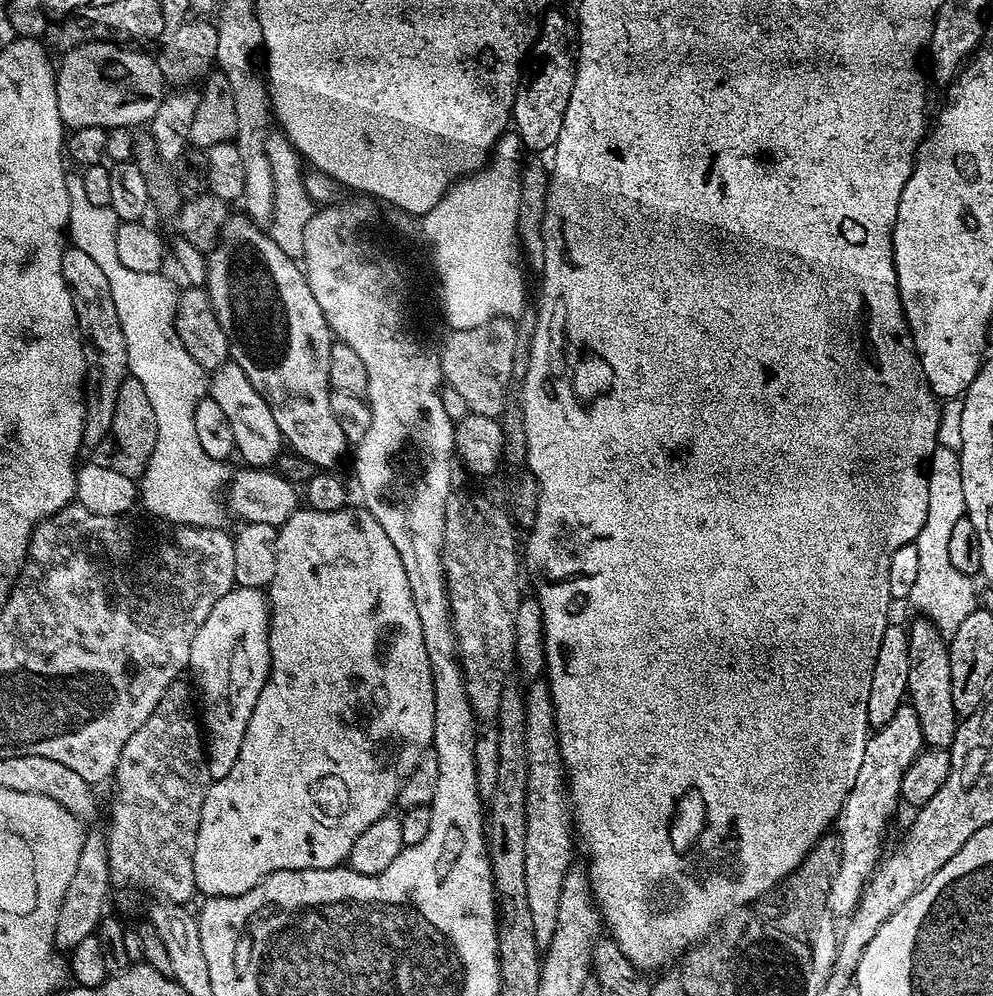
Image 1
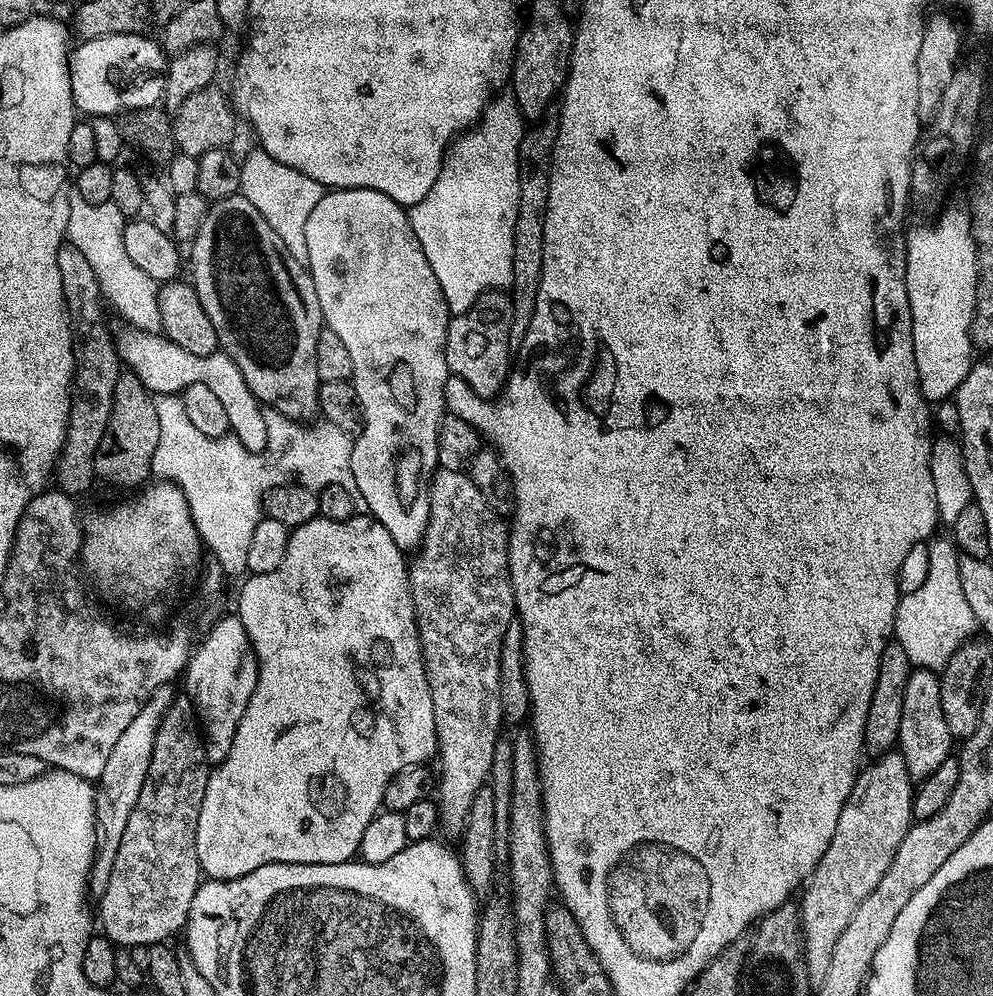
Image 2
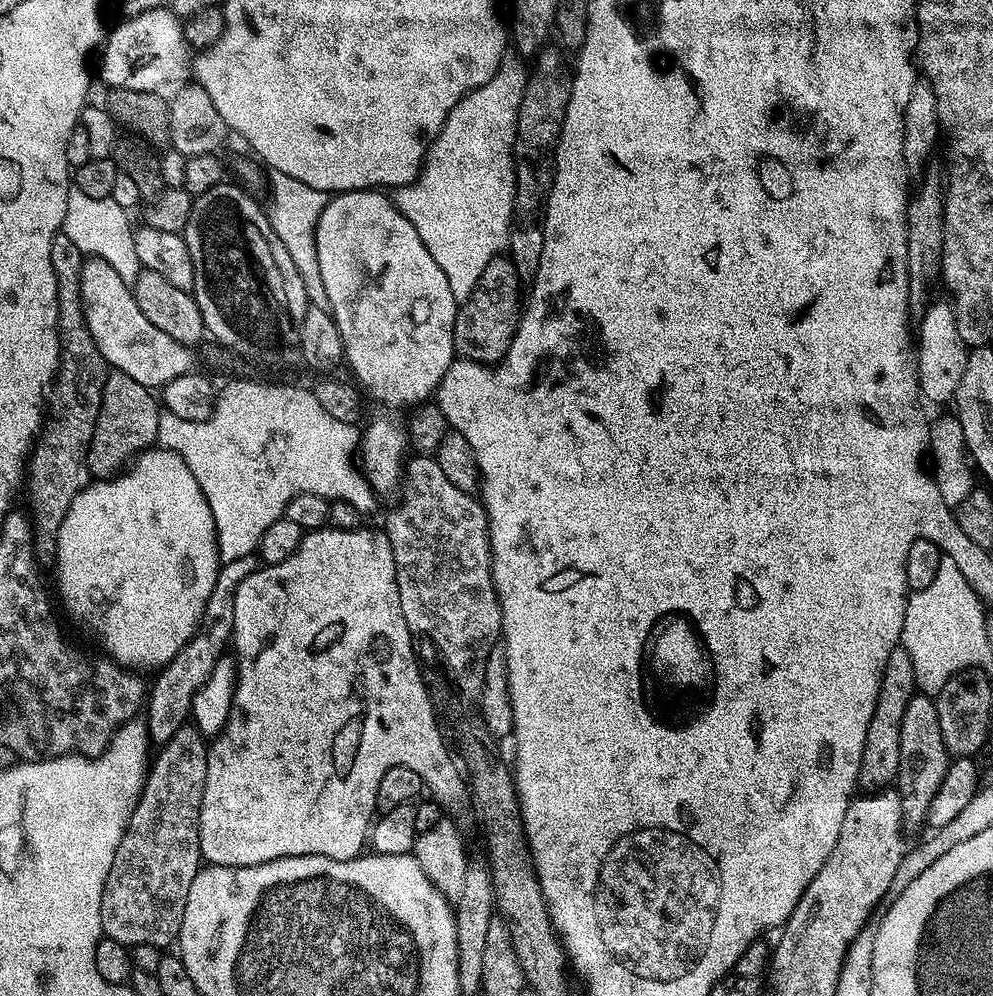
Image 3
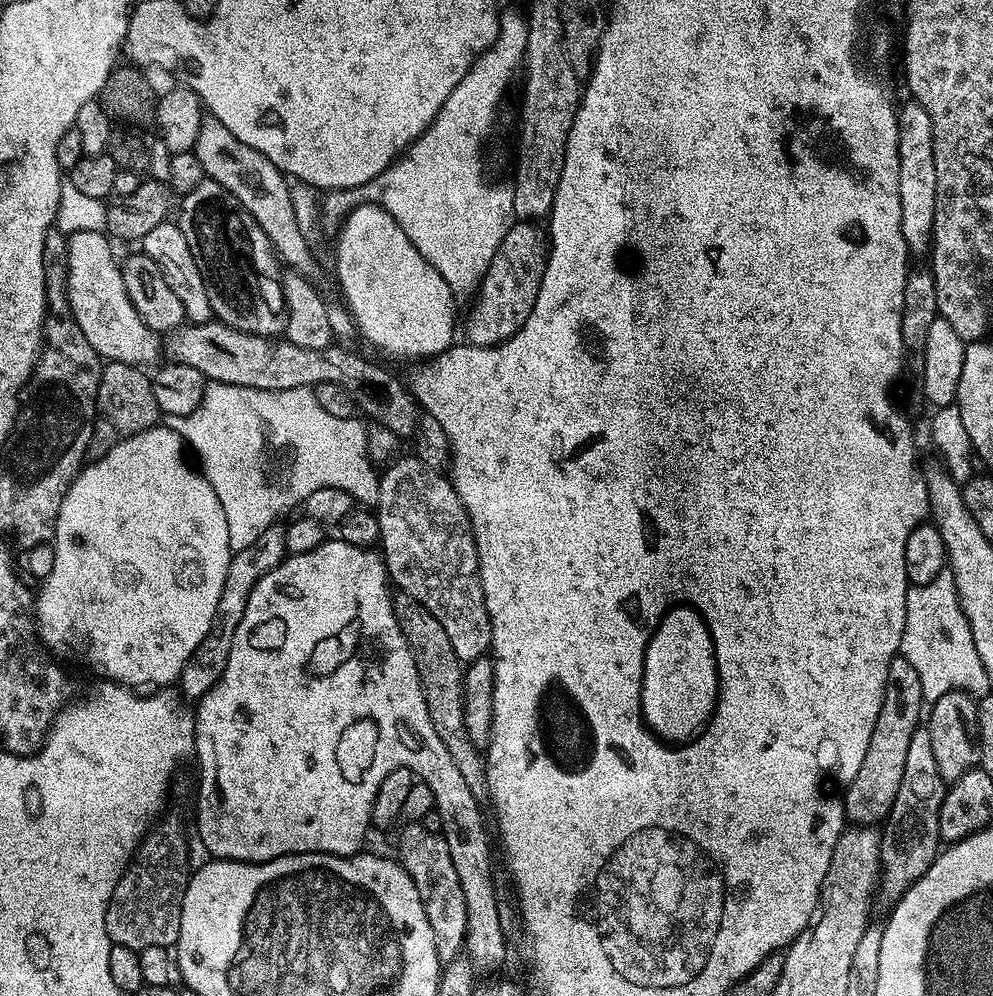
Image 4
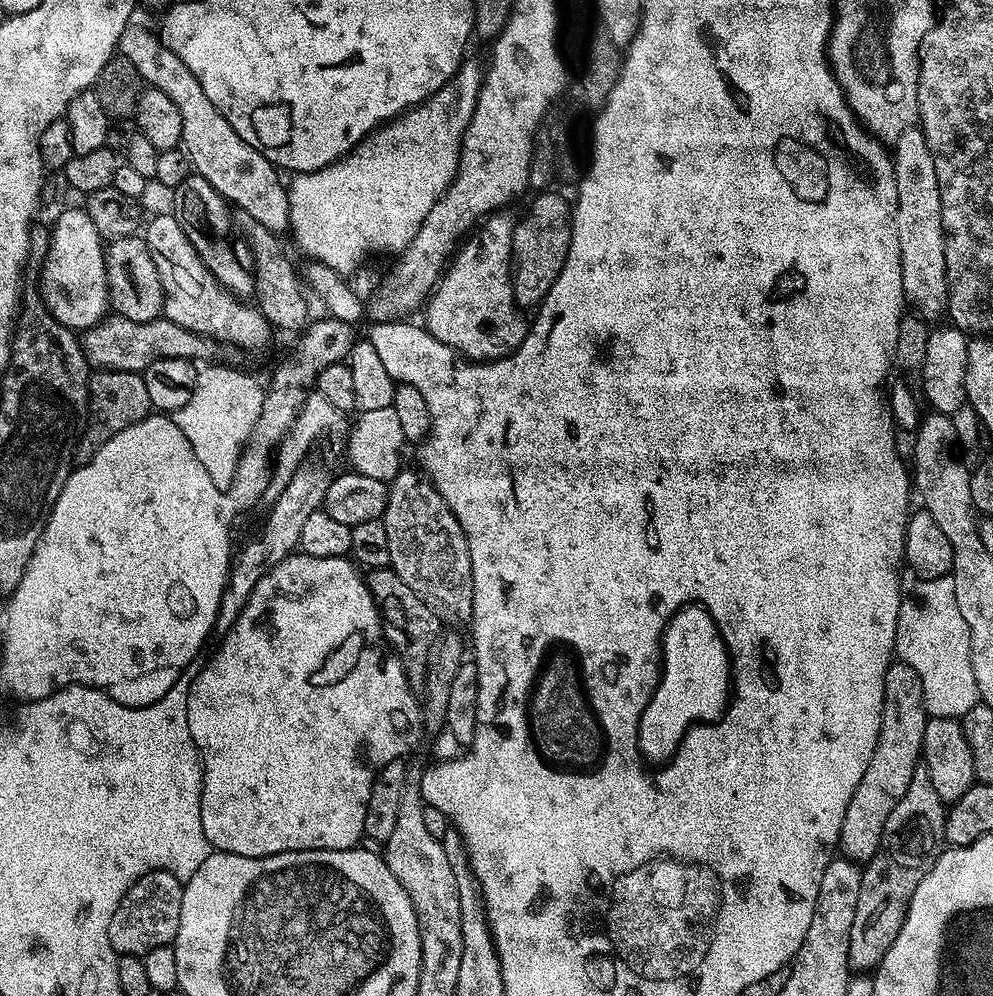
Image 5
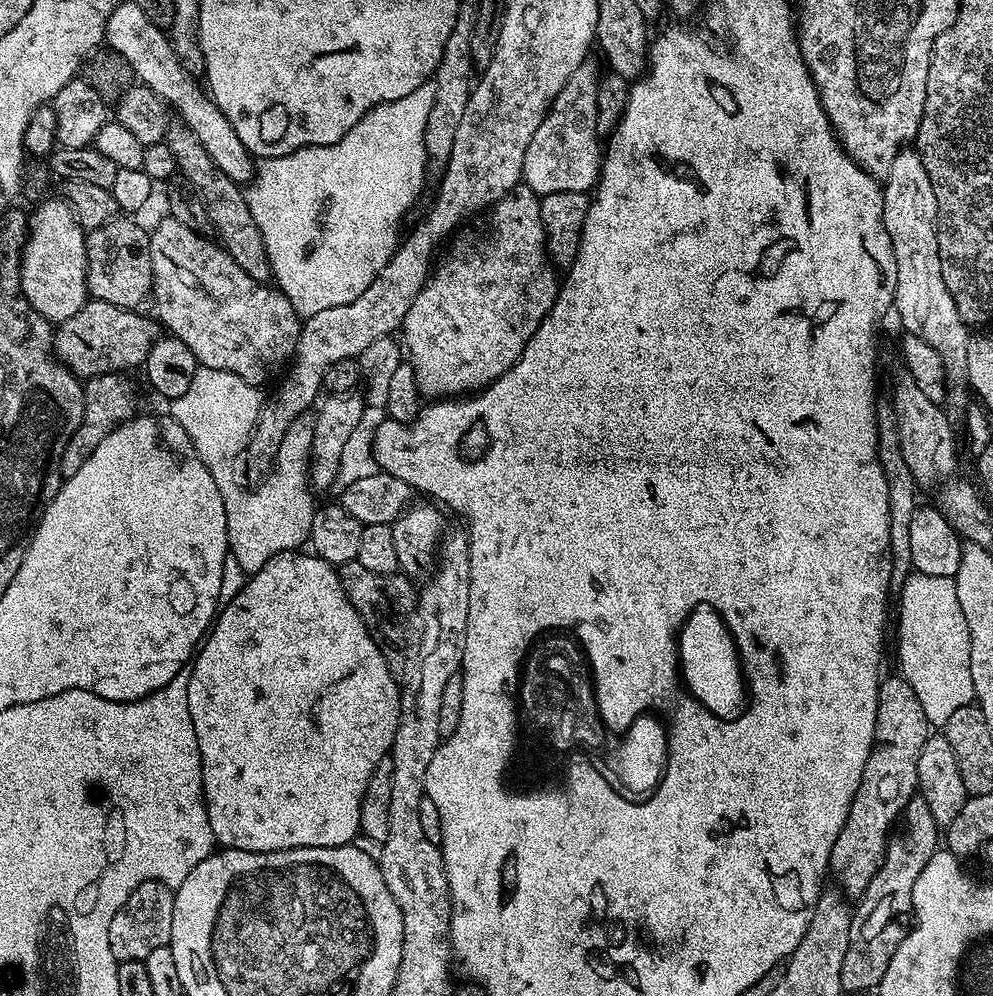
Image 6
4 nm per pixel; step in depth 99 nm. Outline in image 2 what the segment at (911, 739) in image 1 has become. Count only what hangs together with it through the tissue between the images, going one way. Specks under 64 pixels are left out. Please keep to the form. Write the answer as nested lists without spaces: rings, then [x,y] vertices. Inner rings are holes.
[[[893,750],[871,761],[869,768],[859,769],[856,784],[850,790],[846,802],[842,806],[842,814],[838,814],[838,826],[834,826],[834,838],[830,838],[830,846],[826,854],[818,862],[803,885],[804,897],[798,903],[800,931],[802,933],[802,955],[809,973],[819,973],[830,966],[830,954],[834,954],[834,942],[838,942],[842,930],[846,930],[846,922],[854,918],[854,910],[862,906],[862,898],[882,882],[882,874],[890,866],[898,846],[902,846],[902,838],[906,838],[908,829],[914,823],[912,814],[912,797],[914,781],[906,770],[906,762],[899,751]]]

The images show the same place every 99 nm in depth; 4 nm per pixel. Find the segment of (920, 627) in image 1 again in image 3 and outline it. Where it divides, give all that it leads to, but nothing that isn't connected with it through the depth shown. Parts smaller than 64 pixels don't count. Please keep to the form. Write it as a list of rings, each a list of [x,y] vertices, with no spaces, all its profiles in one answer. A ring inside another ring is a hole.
[[[917,694],[906,704],[906,715],[902,718],[902,758],[898,758],[898,774],[894,781],[896,793],[902,802],[904,832],[916,832],[925,827],[934,794],[946,778],[950,757],[942,742],[938,726],[936,701],[931,695]]]

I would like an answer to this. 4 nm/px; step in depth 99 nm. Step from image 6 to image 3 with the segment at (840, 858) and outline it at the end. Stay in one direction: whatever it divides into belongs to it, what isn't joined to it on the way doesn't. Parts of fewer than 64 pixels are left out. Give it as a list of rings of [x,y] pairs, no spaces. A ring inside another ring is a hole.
[[[901,646],[890,650],[890,658],[886,658],[886,666],[882,670],[874,718],[870,718],[870,730],[866,730],[862,762],[858,770],[858,784],[861,789],[883,790],[895,781],[898,758],[902,758],[902,718],[906,715],[906,704],[917,692],[914,665],[909,654]]]

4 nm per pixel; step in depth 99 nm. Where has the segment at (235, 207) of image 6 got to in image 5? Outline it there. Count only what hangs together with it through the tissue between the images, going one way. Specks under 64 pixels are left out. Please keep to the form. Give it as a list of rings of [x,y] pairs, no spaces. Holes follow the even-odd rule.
[[[239,210],[232,212],[233,229],[244,239],[248,252],[252,255],[251,271],[254,273],[254,296],[258,301],[258,307],[262,315],[268,319],[273,329],[284,332],[299,333],[309,323],[308,300],[305,285],[296,277],[296,268],[292,265],[290,257],[284,253],[280,245],[281,237],[277,233],[266,230],[262,222],[250,218],[250,214]],[[301,284],[301,285],[300,285]],[[304,292],[305,296],[304,297]],[[308,299],[308,300],[307,300]]]

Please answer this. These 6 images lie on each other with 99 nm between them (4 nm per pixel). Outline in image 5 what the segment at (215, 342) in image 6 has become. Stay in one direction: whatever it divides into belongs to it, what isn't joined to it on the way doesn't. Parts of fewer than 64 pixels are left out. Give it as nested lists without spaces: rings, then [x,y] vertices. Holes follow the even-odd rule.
[[[171,214],[156,216],[149,224],[147,221],[142,235],[162,282],[163,315],[170,322],[199,335],[212,337],[221,345],[233,344],[234,347],[245,348],[248,352],[256,352],[271,342],[274,329],[259,307],[252,305],[251,308],[248,302],[227,292],[216,281],[214,274],[206,270],[202,258],[198,258],[194,246],[190,246],[190,238],[182,234],[182,226],[178,226]]]

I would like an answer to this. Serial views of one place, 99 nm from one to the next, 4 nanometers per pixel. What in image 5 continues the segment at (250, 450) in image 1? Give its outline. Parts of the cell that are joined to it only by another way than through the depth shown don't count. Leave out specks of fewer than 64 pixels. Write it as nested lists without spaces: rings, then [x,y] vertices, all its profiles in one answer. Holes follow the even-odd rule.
[[[68,206],[65,212],[53,223],[50,235],[46,240],[46,251],[42,256],[44,269],[40,272],[40,284],[38,291],[44,298],[44,305],[62,322],[62,326],[73,330],[87,330],[99,324],[110,312],[110,301],[108,298],[108,279],[106,278],[106,262],[104,261],[104,249],[106,241],[98,234],[98,226],[90,222],[90,214],[83,209]]]

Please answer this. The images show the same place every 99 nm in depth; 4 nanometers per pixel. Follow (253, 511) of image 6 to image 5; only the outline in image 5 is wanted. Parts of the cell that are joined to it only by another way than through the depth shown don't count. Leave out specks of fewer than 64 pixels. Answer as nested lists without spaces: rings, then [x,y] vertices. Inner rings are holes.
[[[209,363],[197,371],[190,402],[171,413],[171,417],[178,430],[186,434],[186,442],[190,442],[194,454],[198,454],[198,462],[206,466],[206,474],[214,478],[214,486],[226,490],[234,478],[234,466],[238,462],[240,451],[250,438],[258,416],[262,414],[265,389],[260,388],[254,377],[247,376],[236,368],[226,368],[220,363]]]

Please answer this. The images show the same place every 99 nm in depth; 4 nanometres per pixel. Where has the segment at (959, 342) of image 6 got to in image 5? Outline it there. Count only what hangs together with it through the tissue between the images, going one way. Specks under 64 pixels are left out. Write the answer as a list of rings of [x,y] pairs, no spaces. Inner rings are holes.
[[[918,126],[906,130],[894,145],[894,174],[898,186],[896,229],[902,258],[902,286],[904,299],[914,307],[915,315],[928,322],[936,322],[945,315],[948,306],[946,258],[944,257],[944,227],[938,178],[934,174],[934,158],[926,146],[924,131]]]

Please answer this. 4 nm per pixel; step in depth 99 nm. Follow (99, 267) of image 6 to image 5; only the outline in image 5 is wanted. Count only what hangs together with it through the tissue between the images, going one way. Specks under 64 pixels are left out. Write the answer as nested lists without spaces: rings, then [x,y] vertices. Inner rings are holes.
[[[137,234],[111,241],[104,249],[104,261],[110,308],[115,315],[142,323],[148,323],[162,316],[164,311],[162,282],[158,278],[154,258],[150,258],[150,250],[143,235]]]

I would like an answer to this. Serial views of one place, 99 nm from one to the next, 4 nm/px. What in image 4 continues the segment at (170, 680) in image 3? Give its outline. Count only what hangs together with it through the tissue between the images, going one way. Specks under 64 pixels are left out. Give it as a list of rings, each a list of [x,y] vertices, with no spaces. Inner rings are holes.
[[[276,524],[262,529],[241,552],[240,549],[233,551],[230,570],[226,570],[226,583],[222,585],[222,598],[218,598],[218,610],[210,626],[210,634],[206,634],[206,638],[198,642],[198,650],[194,650],[186,666],[182,666],[178,688],[189,701],[199,701],[200,697],[205,696],[216,685],[218,678],[222,678],[222,670],[226,670],[226,658],[230,658],[230,646],[234,642],[238,622],[242,622],[242,614],[246,614],[246,602],[254,586],[263,576],[270,574],[274,566],[281,564],[285,555],[284,528]]]

